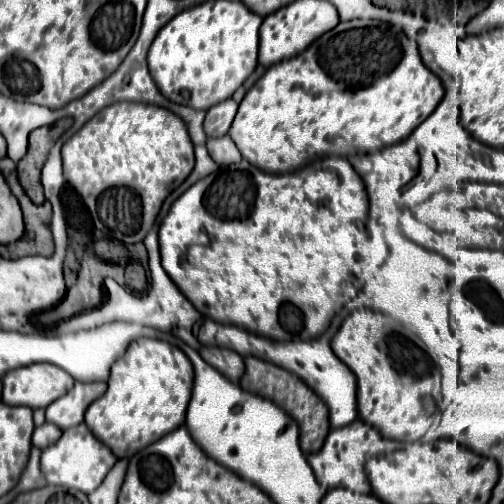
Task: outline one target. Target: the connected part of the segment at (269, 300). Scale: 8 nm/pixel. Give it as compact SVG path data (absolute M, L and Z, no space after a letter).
M332 156L322 158L318 162L312 162L304 166L298 172L292 174L268 174L258 170L256 166L242 160L240 164L220 168L218 172L206 176L204 180L190 186L170 208L168 216L164 218L160 226L160 256L162 256L162 268L170 276L170 280L180 288L180 292L194 304L194 308L222 324L234 324L238 328L244 328L246 332L270 338L270 340L310 340L322 334L328 326L334 314L342 308L342 274L350 274L350 264L356 260L356 252L368 244L366 234L366 218L368 218L368 196L364 192L364 182L360 176L356 176L356 170L350 166L346 158Z

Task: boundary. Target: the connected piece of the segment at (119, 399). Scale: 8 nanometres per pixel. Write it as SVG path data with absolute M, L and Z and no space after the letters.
M138 338L128 346L126 354L114 362L108 390L88 406L84 424L102 444L108 444L118 458L130 458L140 452L140 448L146 448L184 424L192 382L194 368L182 350L168 342Z

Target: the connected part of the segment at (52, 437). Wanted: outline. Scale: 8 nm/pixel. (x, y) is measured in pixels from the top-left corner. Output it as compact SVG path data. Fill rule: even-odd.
M46 422L46 424L42 424L42 426L38 426L38 428L34 430L34 434L32 434L32 444L34 444L36 448L44 450L48 444L54 444L60 436L62 436L62 430L60 430L58 426Z

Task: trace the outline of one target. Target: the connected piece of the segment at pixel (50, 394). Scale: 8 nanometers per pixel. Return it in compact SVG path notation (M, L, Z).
M30 364L10 370L4 378L2 402L8 406L48 408L52 400L58 400L72 388L74 380L68 372L54 364Z

